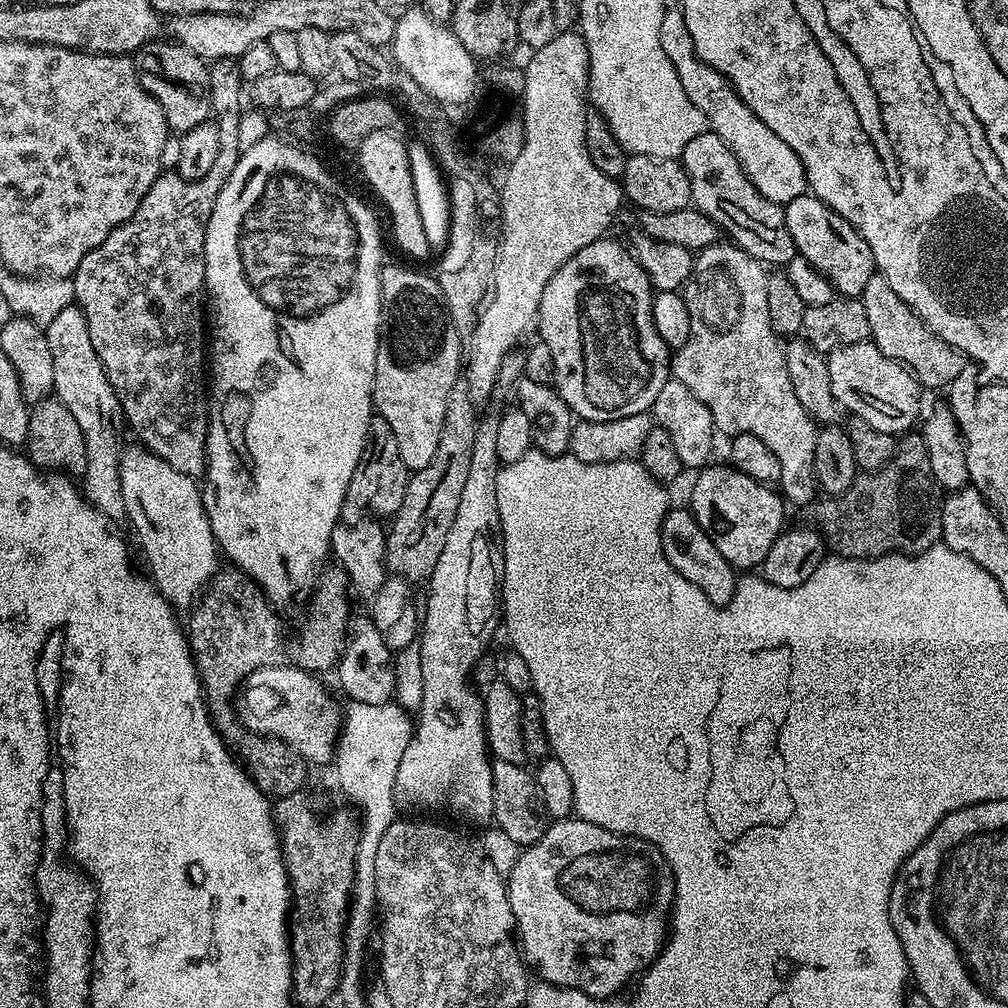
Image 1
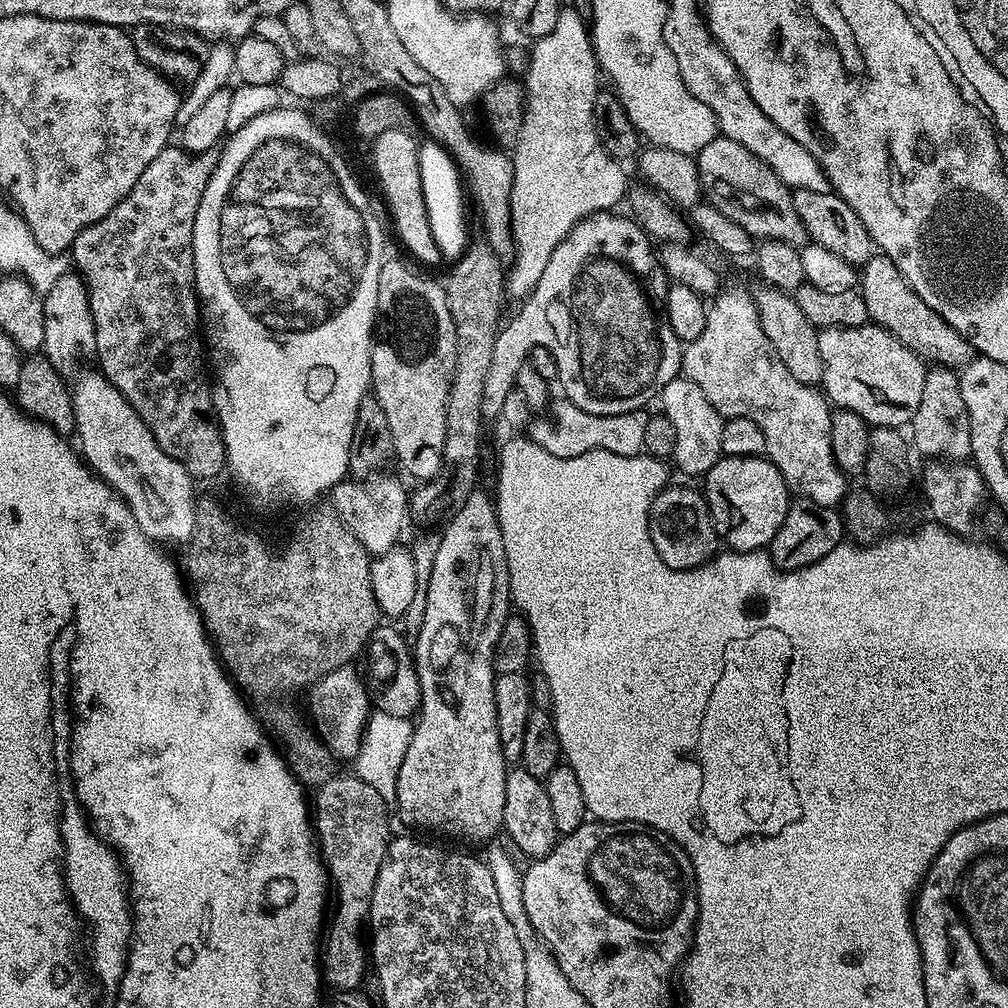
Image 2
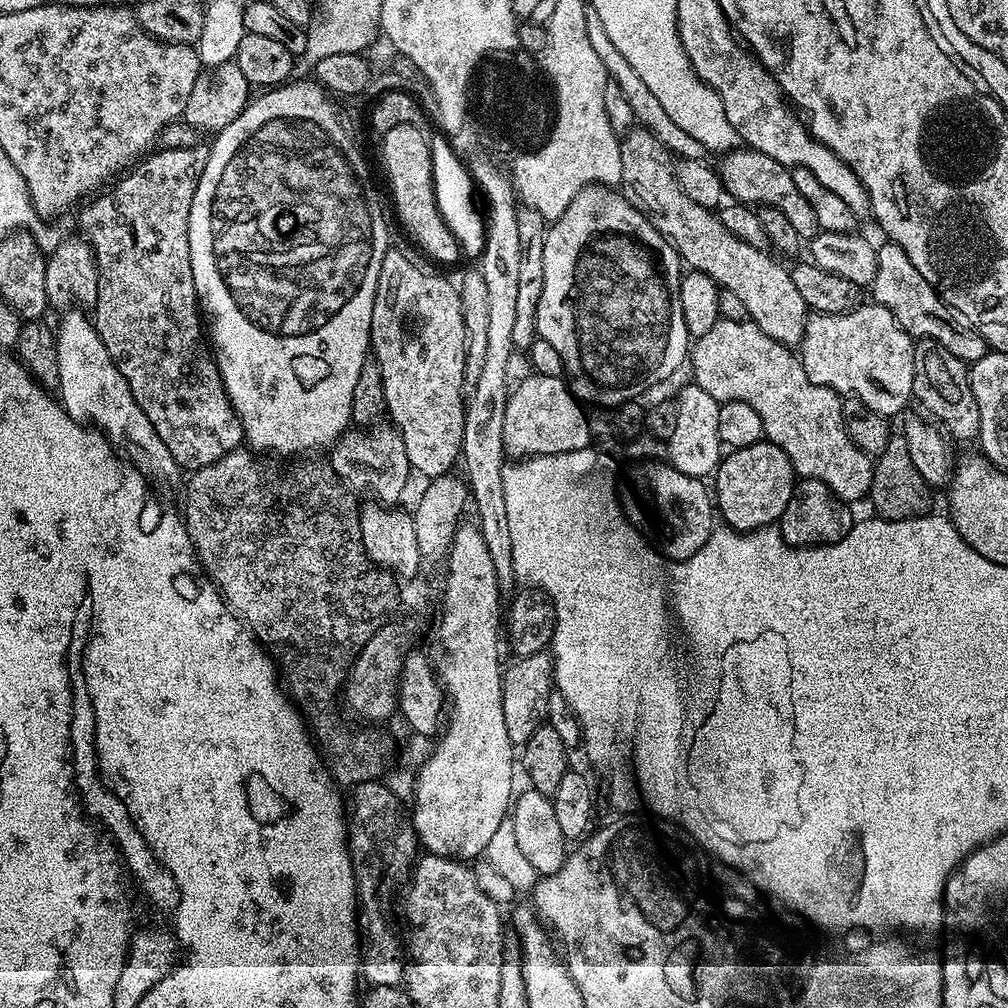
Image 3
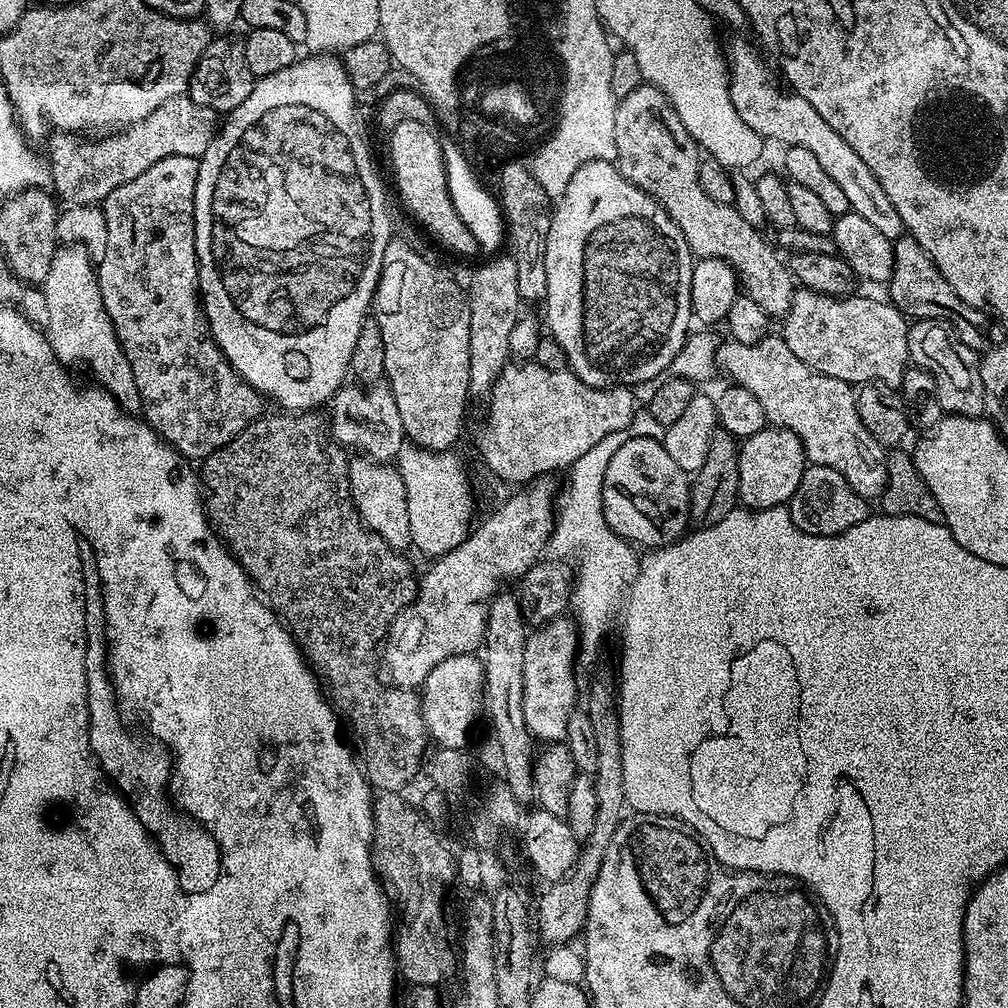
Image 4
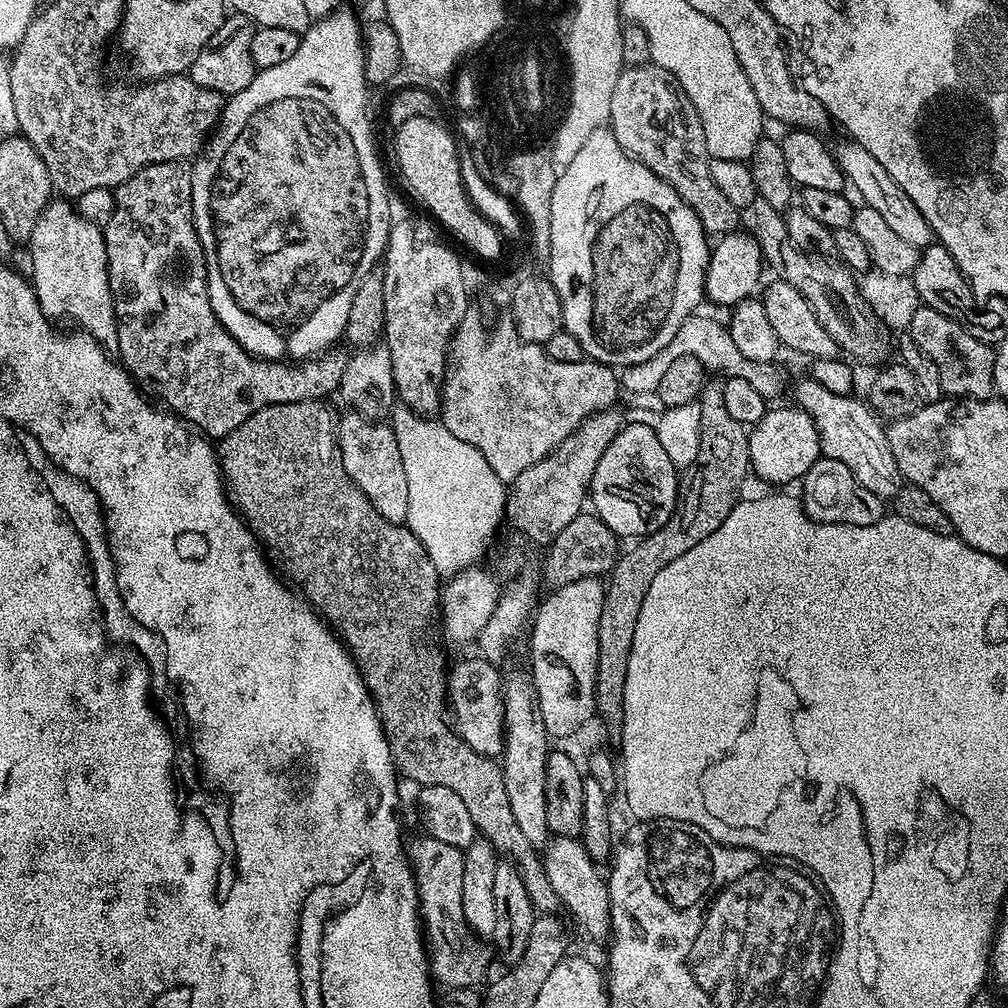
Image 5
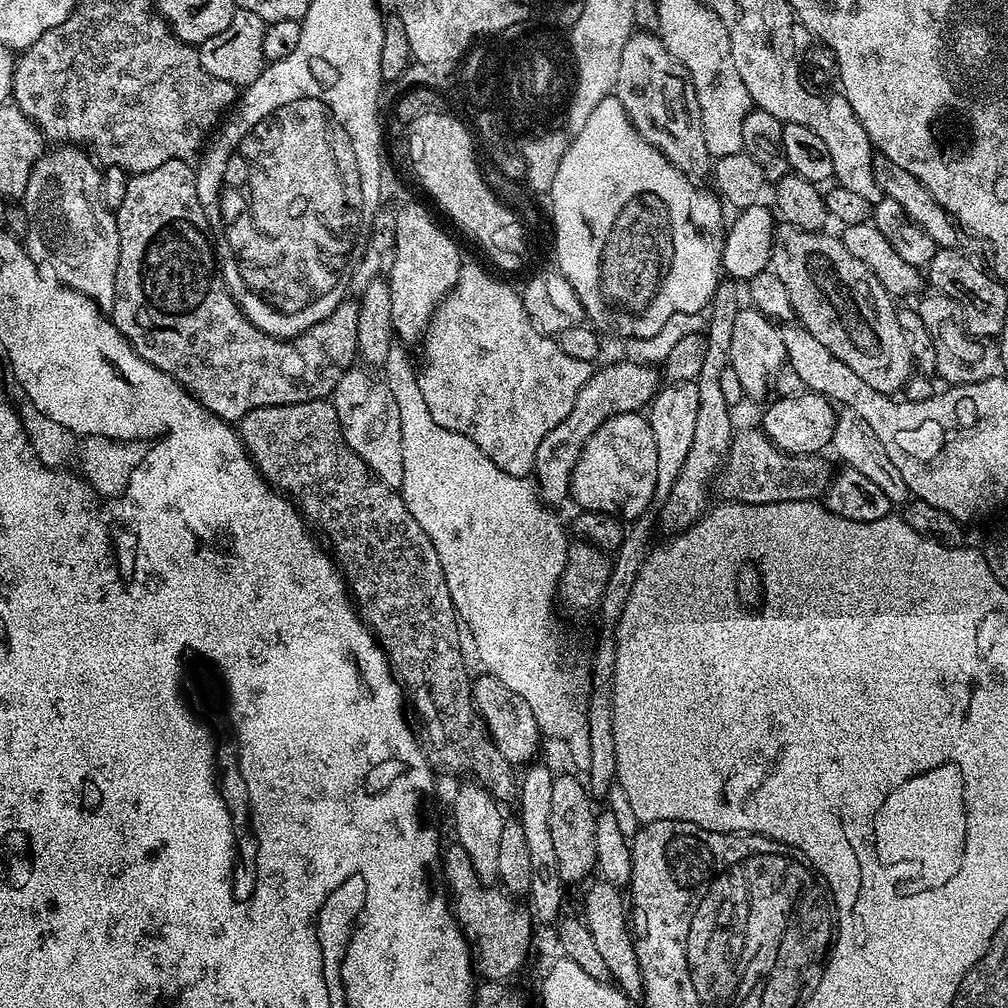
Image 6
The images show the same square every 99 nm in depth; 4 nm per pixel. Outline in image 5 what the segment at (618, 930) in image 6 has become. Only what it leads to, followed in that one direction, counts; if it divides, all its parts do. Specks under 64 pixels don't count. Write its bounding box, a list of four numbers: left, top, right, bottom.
[542,836,612,941]

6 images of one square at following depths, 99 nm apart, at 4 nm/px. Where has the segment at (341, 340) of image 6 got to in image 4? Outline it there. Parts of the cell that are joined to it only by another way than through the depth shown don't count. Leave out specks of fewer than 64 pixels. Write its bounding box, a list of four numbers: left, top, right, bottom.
[96,156,266,462]

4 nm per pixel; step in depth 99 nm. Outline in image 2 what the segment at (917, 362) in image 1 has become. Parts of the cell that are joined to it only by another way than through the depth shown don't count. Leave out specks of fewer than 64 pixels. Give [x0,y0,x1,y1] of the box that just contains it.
[858,254,978,370]

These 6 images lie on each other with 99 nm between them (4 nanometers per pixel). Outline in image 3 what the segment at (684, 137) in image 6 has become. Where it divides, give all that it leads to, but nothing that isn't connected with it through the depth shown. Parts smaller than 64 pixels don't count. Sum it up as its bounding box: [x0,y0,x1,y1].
[618,127,810,349]

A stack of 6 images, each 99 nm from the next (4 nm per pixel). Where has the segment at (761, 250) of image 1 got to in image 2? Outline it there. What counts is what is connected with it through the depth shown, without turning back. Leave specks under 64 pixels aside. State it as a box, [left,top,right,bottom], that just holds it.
[695,134,809,250]

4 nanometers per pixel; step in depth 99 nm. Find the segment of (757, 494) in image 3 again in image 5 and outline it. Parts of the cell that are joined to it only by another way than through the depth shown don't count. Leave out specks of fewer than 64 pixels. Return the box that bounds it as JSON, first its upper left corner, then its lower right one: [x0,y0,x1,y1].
[748,406,822,484]

